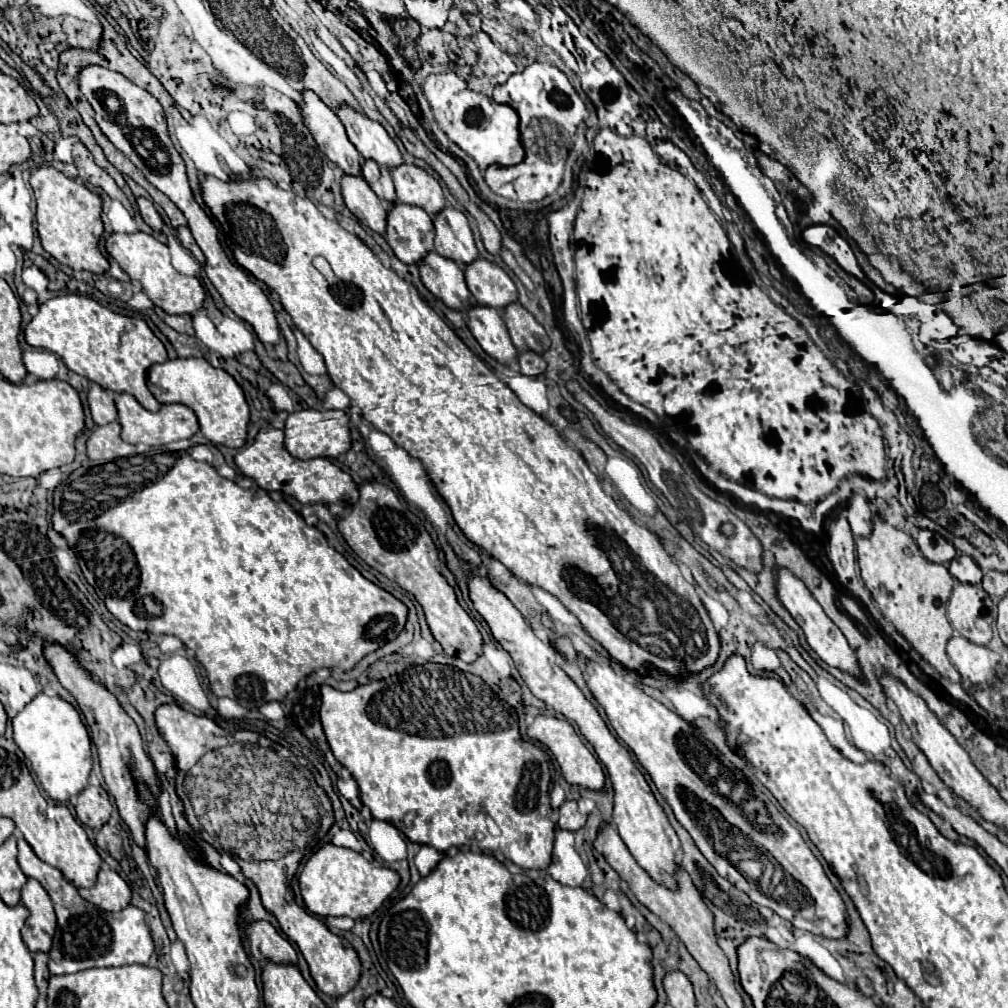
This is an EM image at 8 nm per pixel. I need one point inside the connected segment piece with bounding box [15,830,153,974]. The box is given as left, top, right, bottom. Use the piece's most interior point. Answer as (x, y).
(86, 936)

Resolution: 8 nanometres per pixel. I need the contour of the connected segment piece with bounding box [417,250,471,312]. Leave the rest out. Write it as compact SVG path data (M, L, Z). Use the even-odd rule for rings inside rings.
M431 250L421 258L417 268L425 288L441 298L449 308L455 308L459 312L465 312L469 308L471 292L467 290L463 270L457 266L457 262L451 262L449 258L443 258Z

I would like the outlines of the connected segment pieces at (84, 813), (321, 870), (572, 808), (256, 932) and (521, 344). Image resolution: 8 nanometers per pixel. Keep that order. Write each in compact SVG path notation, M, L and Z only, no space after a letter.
M87 786L79 796L75 804L77 818L91 828L101 828L109 816L111 816L111 800L109 794L101 786Z
M325 844L307 860L299 876L299 886L303 902L313 914L349 916L357 920L371 916L391 896L391 892L399 886L399 874L391 868L377 868L355 850Z
M567 800L567 802L559 808L557 818L559 818L559 820L557 820L559 828L571 830L571 832L579 830L579 828L587 822L587 814L581 814L581 812L579 812L575 800Z
M255 922L247 926L251 954L259 958L261 964L275 962L275 964L291 964L297 966L297 952L295 948L275 932L275 928L267 922Z
M511 302L503 306L501 318L517 350L533 350L541 354L549 348L549 338L545 334L545 328L519 302Z

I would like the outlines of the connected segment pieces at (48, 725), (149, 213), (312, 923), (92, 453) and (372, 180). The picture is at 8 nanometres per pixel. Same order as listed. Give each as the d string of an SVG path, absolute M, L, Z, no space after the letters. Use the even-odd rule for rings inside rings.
M39 692L15 718L13 738L31 762L41 786L49 798L63 802L77 796L85 786L91 772L91 738L81 722L79 712L61 696L49 696Z
M139 196L139 198L137 198L137 208L139 208L143 220L145 220L149 226L153 226L155 230L161 230L161 228L163 228L163 220L161 220L161 216L159 216L159 212L157 212L157 208L155 208L155 204L153 204L151 200Z
M235 858L235 860L241 866L245 878L249 878L257 884L265 910L269 910L277 918L283 934L291 942L295 942L297 948L301 950L303 958L307 960L307 964L311 968L311 976L317 984L317 988L323 994L331 996L333 1000L337 1000L337 998L345 996L349 990L353 990L361 978L361 962L359 962L355 948L345 938L329 932L329 928L323 922L319 922L315 916L307 914L301 906L297 906L293 890L289 888L289 882L287 882L285 862L283 860L263 860L263 862L247 864L241 858Z
M111 422L105 426L97 426L87 440L87 456L91 460L113 462L117 458L135 456L135 446L121 440L119 422Z
M363 158L361 162L361 174L363 178L369 182L369 186L373 188L373 192L385 200L385 202L395 202L395 188L393 188L393 180L391 174L385 166L379 166L375 160L371 158Z

